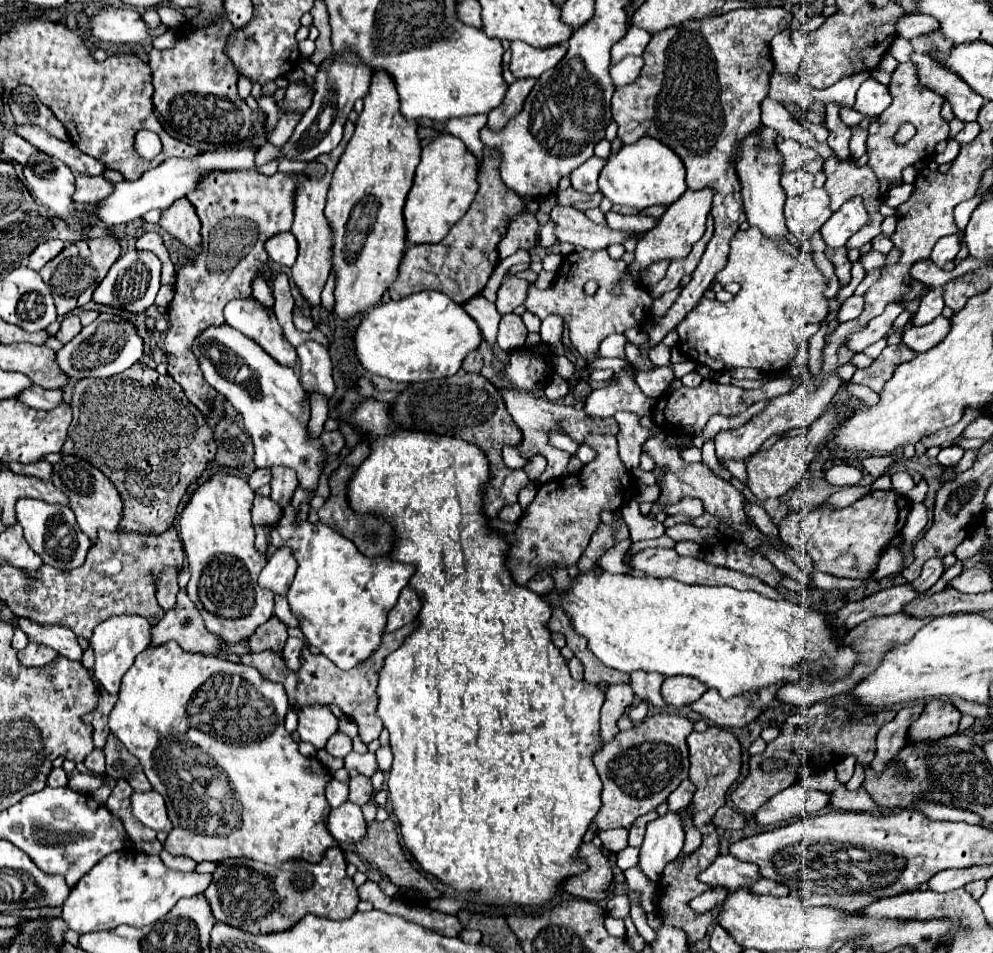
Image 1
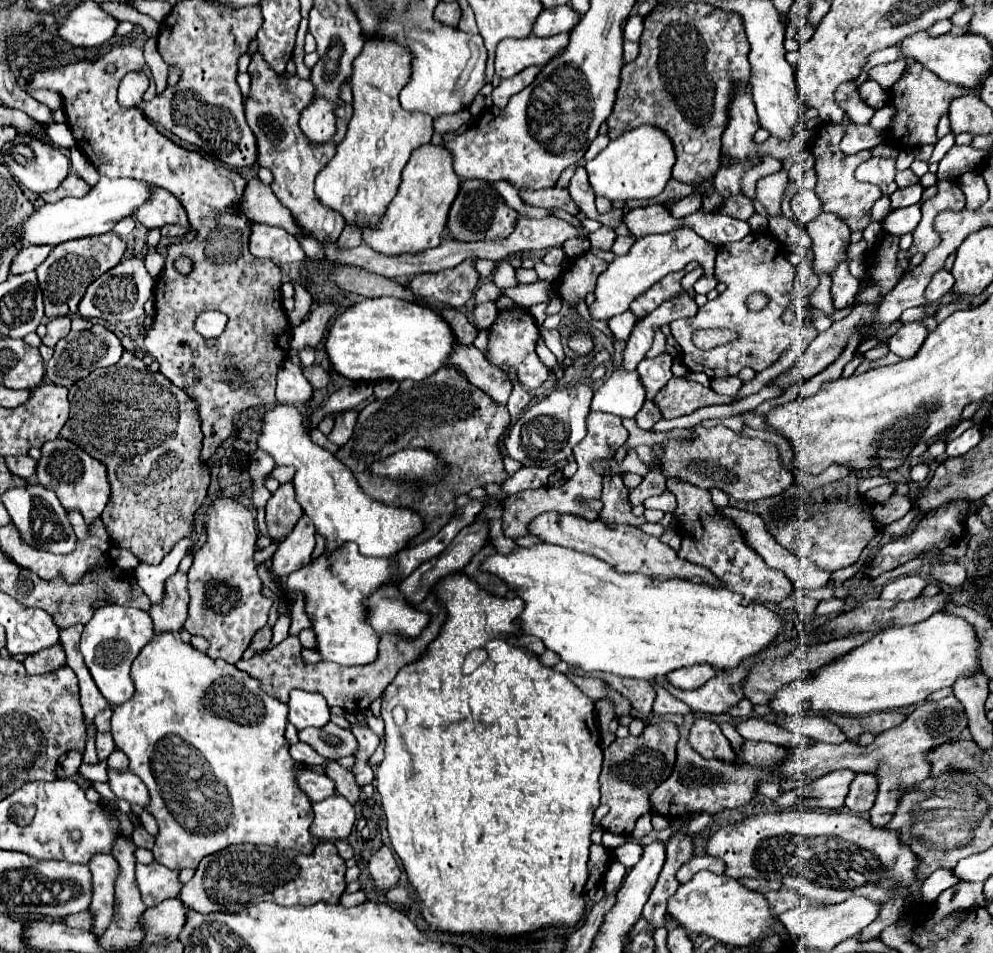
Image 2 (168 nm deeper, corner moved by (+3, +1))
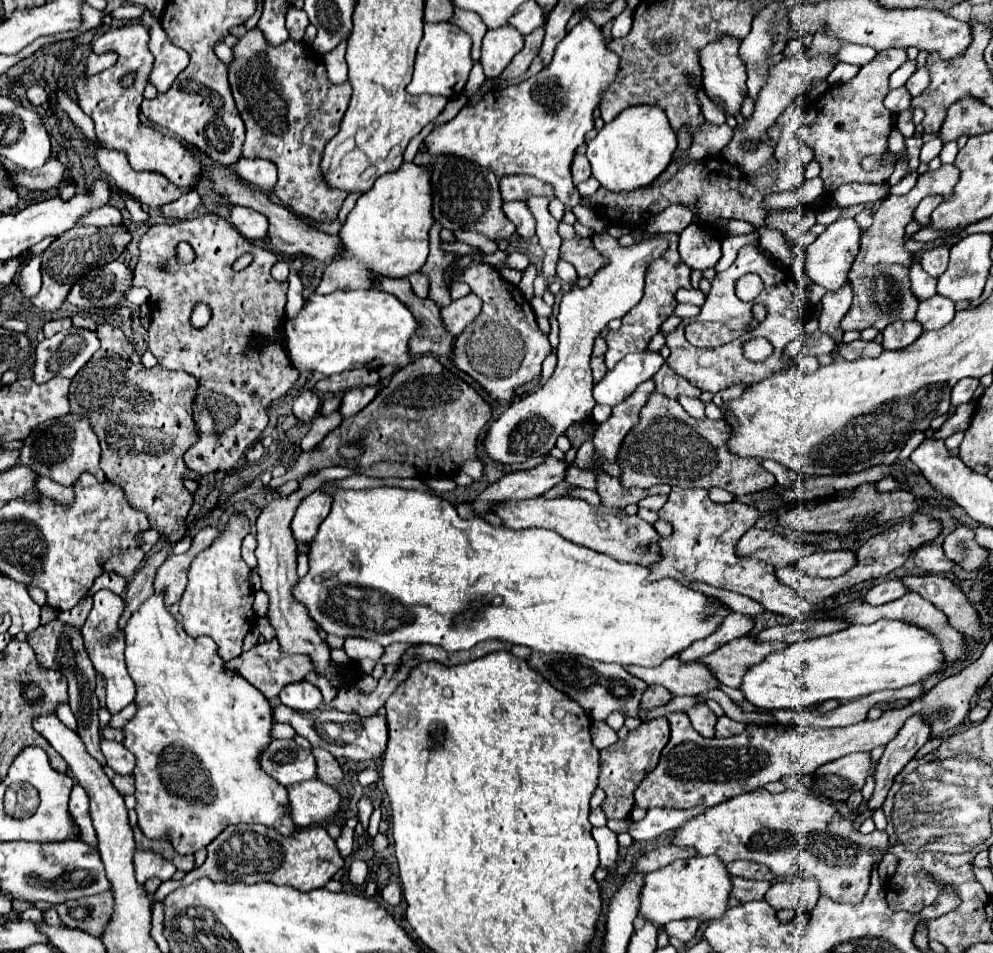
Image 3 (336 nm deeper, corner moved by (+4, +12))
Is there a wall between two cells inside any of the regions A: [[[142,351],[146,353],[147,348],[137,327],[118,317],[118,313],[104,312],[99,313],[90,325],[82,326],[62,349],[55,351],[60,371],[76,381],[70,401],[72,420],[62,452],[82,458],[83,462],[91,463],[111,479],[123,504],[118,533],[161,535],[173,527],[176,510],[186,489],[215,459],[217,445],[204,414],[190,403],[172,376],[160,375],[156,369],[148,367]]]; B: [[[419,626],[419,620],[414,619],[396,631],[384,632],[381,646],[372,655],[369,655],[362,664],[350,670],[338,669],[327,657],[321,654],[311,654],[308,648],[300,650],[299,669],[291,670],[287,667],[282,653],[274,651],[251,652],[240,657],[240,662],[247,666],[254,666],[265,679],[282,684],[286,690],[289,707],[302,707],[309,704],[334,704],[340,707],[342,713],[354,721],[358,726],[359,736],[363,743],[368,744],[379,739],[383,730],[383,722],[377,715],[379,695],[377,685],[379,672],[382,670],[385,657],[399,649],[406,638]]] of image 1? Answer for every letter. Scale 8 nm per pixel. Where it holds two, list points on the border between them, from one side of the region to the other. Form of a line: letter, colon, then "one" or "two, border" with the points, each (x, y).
A: two, border (143, 359), (141, 358), (121, 372), (110, 376), (85, 377), (76, 381)
B: one

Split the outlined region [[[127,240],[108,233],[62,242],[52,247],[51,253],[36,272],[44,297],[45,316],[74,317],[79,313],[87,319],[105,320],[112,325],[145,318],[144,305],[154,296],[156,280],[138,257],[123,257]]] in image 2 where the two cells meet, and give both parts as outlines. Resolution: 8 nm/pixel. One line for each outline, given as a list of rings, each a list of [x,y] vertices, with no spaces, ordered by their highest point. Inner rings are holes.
[[[108,233],[70,240],[52,247],[42,265],[34,270],[44,297],[45,316],[52,319],[74,317],[78,313],[79,302],[82,301],[87,287],[124,259],[123,254],[128,249],[127,243],[127,240],[117,234]]]
[[[128,257],[126,260],[121,259],[119,264],[113,266],[111,270],[107,270],[106,274],[97,278],[91,285],[87,287],[87,291],[82,296],[82,301],[79,302],[78,313],[83,318],[105,320],[112,325],[120,325],[116,322],[129,322],[129,320],[135,320],[135,318],[145,318],[144,305],[149,298],[154,296],[156,280],[152,278],[151,274],[145,267],[145,261],[138,257]]]

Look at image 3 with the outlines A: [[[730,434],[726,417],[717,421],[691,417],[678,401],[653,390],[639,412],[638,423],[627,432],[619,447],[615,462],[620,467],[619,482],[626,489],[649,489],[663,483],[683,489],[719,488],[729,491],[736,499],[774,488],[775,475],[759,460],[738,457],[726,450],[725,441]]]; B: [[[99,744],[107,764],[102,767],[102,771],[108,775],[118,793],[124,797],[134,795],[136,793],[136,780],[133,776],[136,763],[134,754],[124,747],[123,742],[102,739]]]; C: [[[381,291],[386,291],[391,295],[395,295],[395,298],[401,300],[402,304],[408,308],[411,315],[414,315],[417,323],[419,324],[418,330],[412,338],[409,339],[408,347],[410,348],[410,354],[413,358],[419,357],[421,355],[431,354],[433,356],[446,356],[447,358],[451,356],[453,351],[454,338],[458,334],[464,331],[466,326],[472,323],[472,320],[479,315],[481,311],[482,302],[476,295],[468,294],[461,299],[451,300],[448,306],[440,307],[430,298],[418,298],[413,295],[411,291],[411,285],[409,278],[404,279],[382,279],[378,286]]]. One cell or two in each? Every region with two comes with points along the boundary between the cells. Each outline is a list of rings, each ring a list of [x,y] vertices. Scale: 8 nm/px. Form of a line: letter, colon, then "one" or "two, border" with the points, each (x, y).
A: one
B: two, border (106, 765), (117, 773), (124, 775), (132, 774)
C: two, border (441, 308), (441, 324), (448, 333), (455, 336)

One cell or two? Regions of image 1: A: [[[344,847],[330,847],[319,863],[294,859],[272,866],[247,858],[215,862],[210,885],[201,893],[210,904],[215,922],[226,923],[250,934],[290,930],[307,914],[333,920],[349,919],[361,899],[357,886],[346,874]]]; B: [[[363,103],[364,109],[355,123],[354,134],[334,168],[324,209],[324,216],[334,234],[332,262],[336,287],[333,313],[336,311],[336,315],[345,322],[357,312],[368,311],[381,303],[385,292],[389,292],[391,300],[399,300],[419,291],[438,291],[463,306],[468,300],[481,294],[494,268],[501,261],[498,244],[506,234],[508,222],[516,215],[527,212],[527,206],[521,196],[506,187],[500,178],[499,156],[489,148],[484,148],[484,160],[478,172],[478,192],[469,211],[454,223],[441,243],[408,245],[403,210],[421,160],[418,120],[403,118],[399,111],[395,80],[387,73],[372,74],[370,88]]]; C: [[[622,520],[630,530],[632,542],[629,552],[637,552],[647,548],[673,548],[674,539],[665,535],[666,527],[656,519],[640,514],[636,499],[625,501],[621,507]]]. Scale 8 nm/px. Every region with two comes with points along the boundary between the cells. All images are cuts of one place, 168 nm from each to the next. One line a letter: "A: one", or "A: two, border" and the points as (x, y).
A: one
B: two, border (407, 244), (397, 267), (396, 278), (387, 288), (388, 291)
C: two, border (664, 535), (648, 538), (632, 543)

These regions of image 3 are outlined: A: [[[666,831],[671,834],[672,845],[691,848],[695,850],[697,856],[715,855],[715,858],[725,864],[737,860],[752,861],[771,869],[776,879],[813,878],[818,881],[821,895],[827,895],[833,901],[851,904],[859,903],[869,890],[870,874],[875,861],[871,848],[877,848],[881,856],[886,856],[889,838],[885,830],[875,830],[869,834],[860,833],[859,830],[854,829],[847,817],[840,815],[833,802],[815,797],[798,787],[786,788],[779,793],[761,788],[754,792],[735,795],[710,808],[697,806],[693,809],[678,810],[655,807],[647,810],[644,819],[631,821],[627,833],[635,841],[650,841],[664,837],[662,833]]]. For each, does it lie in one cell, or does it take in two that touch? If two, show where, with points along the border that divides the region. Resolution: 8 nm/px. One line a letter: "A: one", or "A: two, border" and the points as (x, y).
A: two, border (707, 809), (687, 819), (671, 833)

